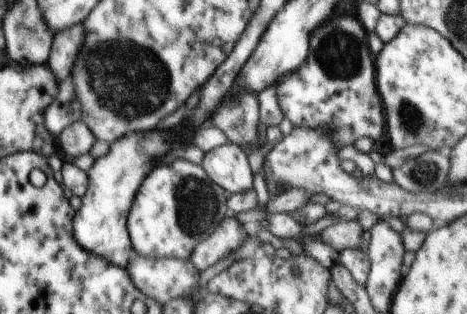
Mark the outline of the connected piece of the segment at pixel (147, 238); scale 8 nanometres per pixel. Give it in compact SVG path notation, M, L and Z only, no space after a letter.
M177 158L170 164L158 164L138 188L134 196L130 214L128 214L128 234L135 254L154 258L189 259L198 241L210 238L215 228L222 224L226 217L228 194L206 174L202 165L186 159Z

